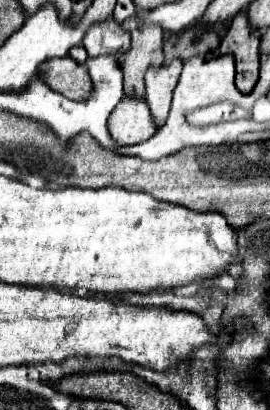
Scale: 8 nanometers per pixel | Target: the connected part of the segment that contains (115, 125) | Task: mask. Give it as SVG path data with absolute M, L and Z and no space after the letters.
M124 96L108 118L108 130L114 142L120 146L132 146L154 136L156 126L144 100Z

